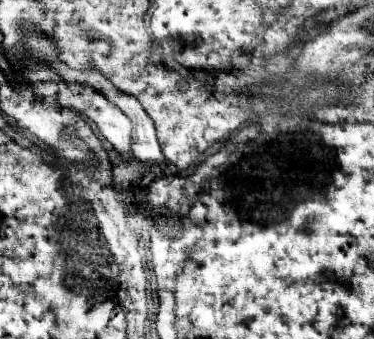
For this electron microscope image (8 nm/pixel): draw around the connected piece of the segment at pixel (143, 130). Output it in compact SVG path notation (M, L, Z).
M59 64L59 70L55 70L65 82L81 82L91 86L95 92L103 94L111 104L115 104L131 122L133 122L133 158L139 162L151 162L151 164L163 164L165 158L161 154L159 142L155 138L155 126L153 120L147 116L147 112L141 108L141 104L129 96L119 92L103 74L95 74L93 70L77 72L67 70L63 64Z

